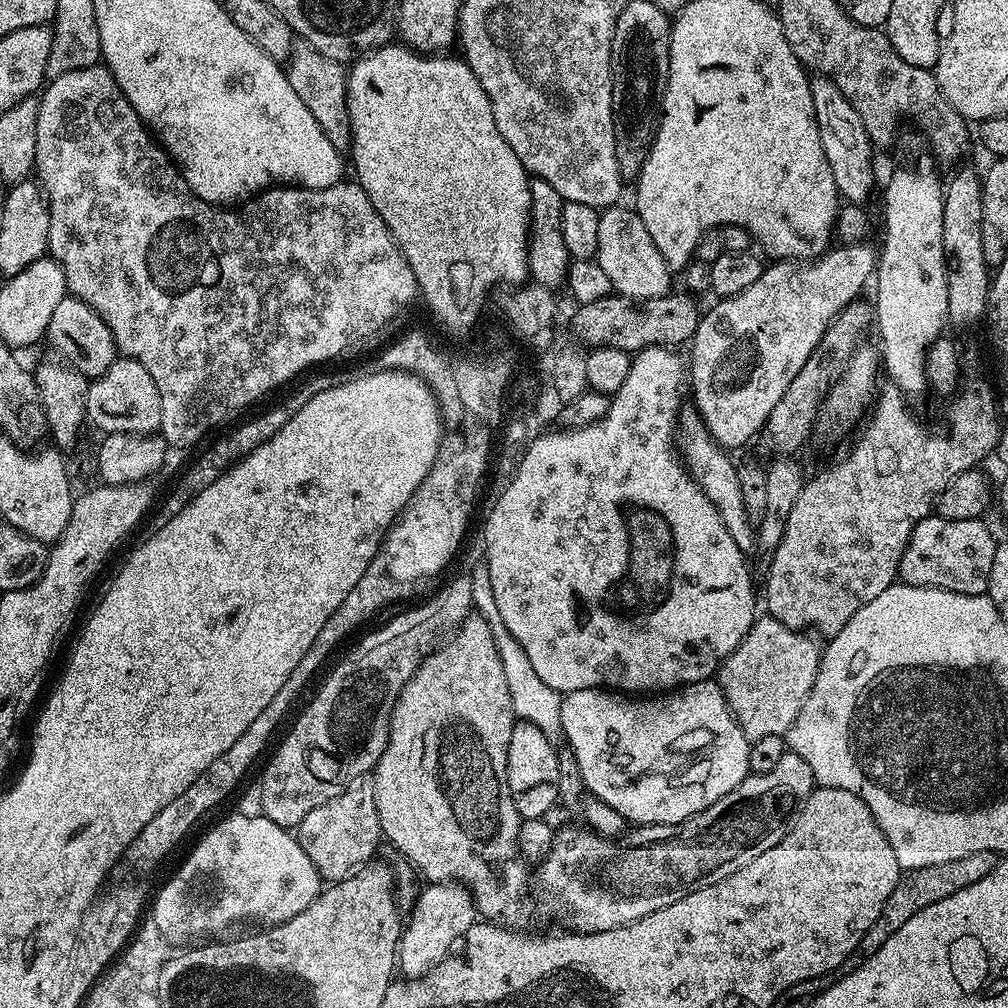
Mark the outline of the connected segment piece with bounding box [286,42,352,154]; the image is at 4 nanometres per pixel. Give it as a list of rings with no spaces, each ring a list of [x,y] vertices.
[[[296,42],[286,61],[286,71],[290,86],[294,86],[294,94],[298,94],[306,110],[314,114],[314,122],[322,126],[322,134],[330,138],[332,145],[341,154],[347,153],[352,146],[352,123],[348,109],[348,73],[345,65],[334,58],[326,58],[326,54],[314,50],[314,46]]]

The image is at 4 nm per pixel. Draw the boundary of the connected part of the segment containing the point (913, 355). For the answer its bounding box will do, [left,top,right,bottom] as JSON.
[874,151,948,397]

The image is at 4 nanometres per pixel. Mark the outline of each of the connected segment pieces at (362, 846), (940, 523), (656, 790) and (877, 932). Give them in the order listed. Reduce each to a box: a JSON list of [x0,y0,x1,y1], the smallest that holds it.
[[298,782,382,881],[899,514,998,595],[561,678,750,826],[858,852,997,958]]

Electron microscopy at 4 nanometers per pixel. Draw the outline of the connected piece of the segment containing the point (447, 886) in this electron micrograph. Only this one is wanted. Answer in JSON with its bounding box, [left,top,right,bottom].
[398,882,478,978]

